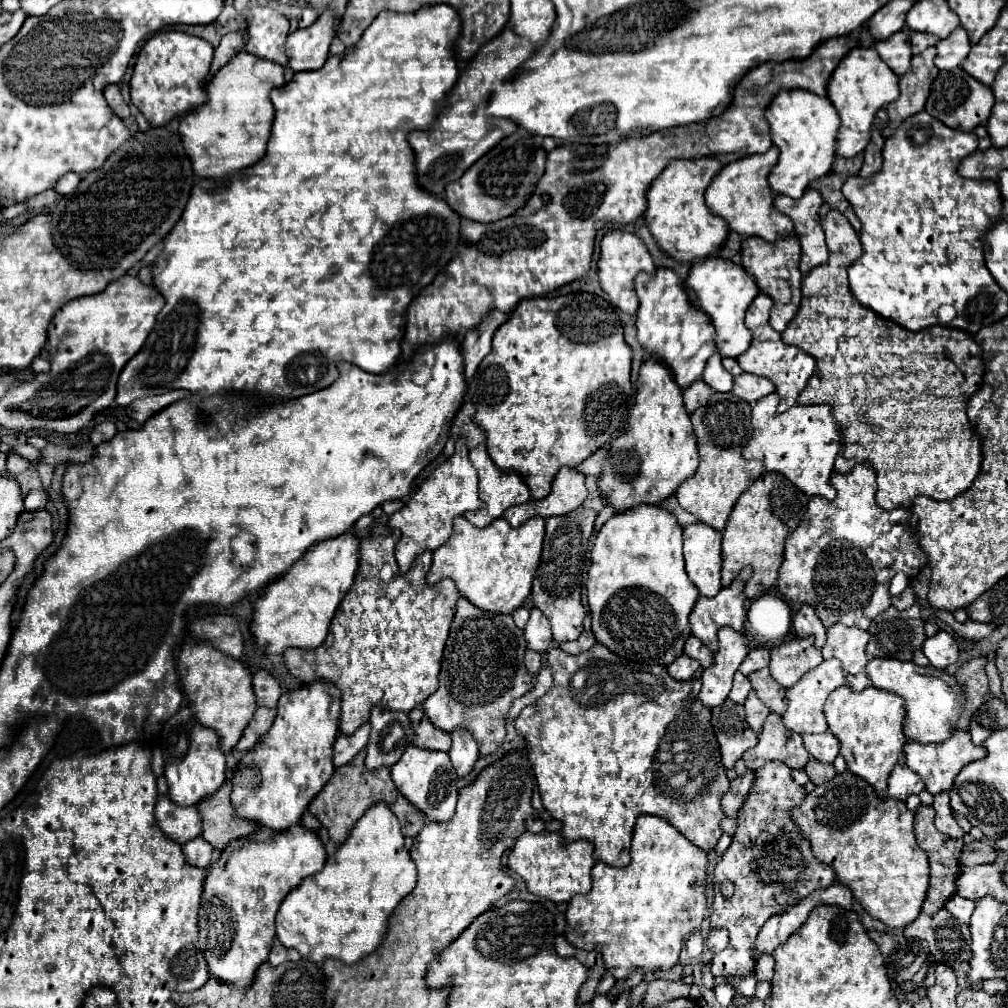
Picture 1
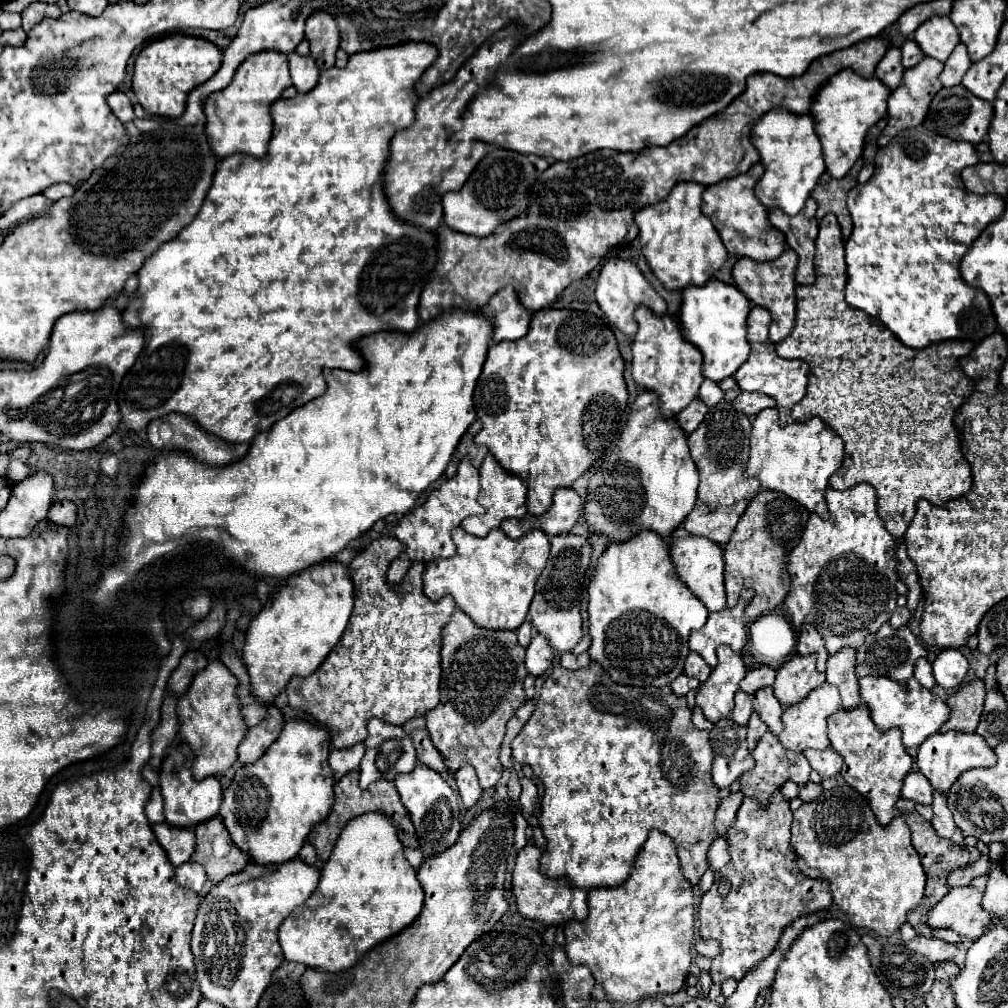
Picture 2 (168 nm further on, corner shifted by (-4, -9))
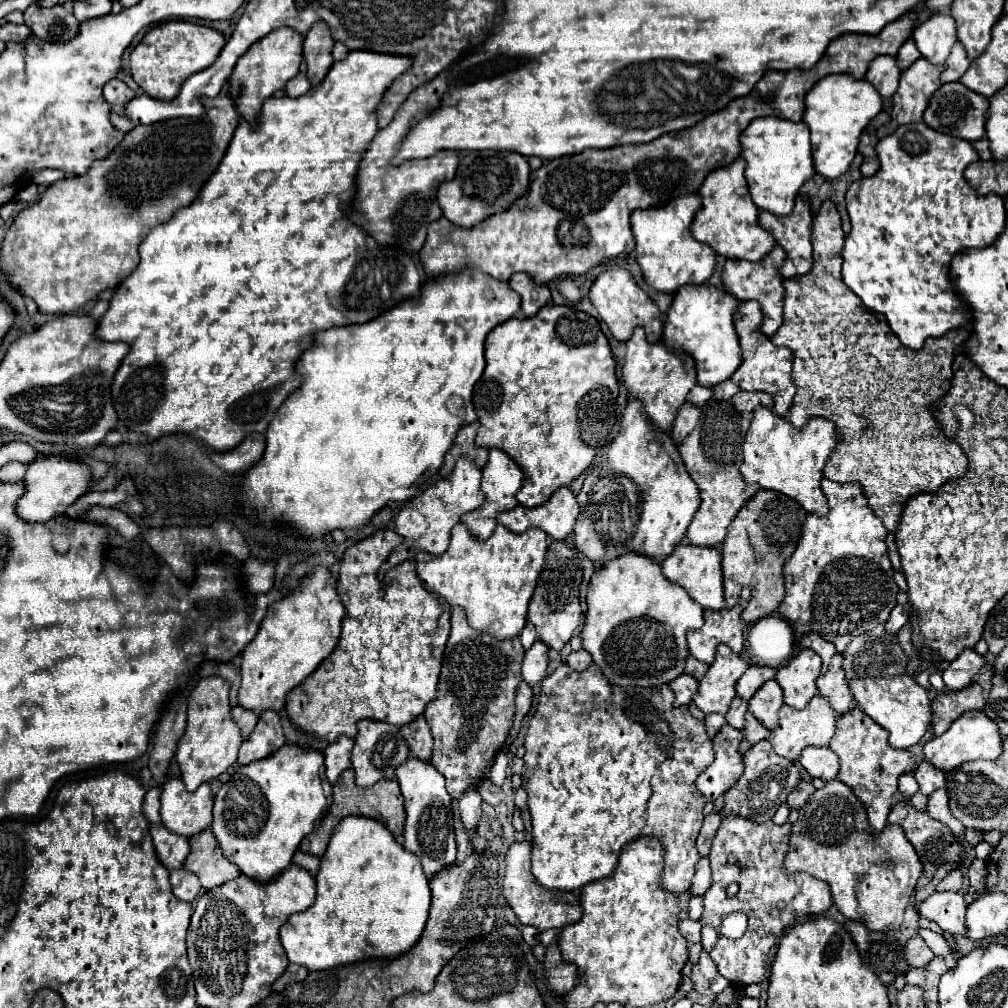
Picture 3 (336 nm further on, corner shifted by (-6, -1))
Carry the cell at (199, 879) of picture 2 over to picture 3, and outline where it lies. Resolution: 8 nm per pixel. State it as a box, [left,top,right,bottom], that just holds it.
[170,867,200,901]

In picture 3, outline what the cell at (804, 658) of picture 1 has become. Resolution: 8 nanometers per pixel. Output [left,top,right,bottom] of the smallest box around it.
[776,649,822,709]

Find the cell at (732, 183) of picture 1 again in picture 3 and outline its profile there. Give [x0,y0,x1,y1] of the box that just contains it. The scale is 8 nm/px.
[692,157,774,261]

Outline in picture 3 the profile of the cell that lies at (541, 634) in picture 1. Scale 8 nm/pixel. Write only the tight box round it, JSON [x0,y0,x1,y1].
[522,641,548,685]

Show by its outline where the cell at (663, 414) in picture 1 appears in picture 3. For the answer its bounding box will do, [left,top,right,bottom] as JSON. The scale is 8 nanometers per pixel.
[574,399,700,567]

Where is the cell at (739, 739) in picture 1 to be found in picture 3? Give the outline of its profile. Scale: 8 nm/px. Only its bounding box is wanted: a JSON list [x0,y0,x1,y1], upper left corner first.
[696,725,744,801]

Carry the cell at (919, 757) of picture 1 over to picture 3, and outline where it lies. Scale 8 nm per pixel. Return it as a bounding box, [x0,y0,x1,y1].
[922,711,1002,771]

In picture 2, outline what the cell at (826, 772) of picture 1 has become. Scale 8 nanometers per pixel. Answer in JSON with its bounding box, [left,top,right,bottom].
[798,783,822,803]

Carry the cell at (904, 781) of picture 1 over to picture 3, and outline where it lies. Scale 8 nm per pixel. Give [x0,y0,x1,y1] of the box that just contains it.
[914,761,946,795]

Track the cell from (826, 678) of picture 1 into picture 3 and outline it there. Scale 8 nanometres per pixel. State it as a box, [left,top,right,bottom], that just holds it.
[770,695,836,759]

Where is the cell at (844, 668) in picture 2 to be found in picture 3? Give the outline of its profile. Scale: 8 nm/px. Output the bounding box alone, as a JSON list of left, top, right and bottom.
[816,653,854,713]

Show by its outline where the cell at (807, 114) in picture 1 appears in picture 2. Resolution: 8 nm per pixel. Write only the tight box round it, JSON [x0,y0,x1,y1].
[750,109,824,215]

